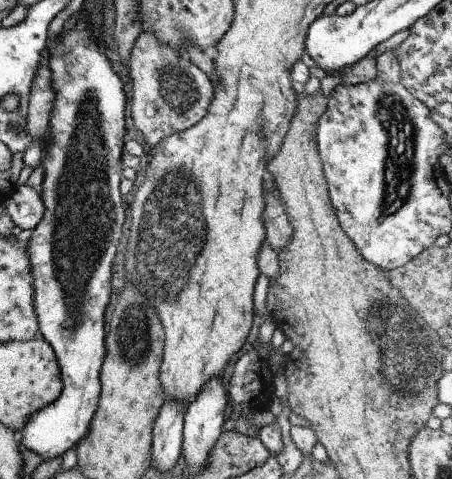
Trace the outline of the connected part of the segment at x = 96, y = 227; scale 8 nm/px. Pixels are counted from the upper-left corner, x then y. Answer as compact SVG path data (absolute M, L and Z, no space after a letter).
M81 17L78 23L60 34L58 43L49 50L50 57L48 65L50 71L52 71L52 89L54 89L54 107L50 112L49 125L50 135L52 135L52 141L44 153L42 161L42 167L44 167L44 181L40 187L42 201L44 203L44 215L42 221L36 225L32 230L30 240L27 244L27 251L30 257L30 265L32 265L32 275L34 275L34 309L37 315L37 322L39 325L39 336L43 337L55 351L63 381L63 388L60 397L52 403L52 405L46 405L42 411L34 413L28 417L26 425L21 432L17 433L18 442L21 442L26 449L34 451L36 455L40 455L44 461L48 459L54 459L54 457L60 457L64 455L68 449L75 448L79 441L82 441L86 435L88 435L88 429L90 429L90 421L92 421L93 413L97 409L99 397L101 394L100 383L100 371L102 363L106 355L106 323L104 323L104 309L108 307L108 301L110 301L110 293L112 293L112 263L114 263L114 255L116 255L116 247L118 247L118 241L122 237L122 224L125 220L125 204L122 201L122 193L120 193L120 181L122 181L122 171L124 169L121 162L122 153L124 151L124 145L127 139L126 128L124 127L124 121L126 119L126 96L124 93L124 87L121 85L120 77L112 70L111 61L106 58L104 54L104 47L100 49L98 41L96 41L96 35L92 31L92 23L86 21L86 17Z

